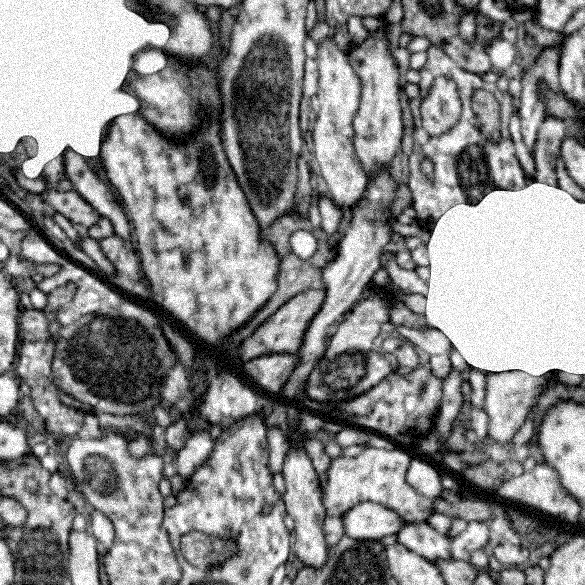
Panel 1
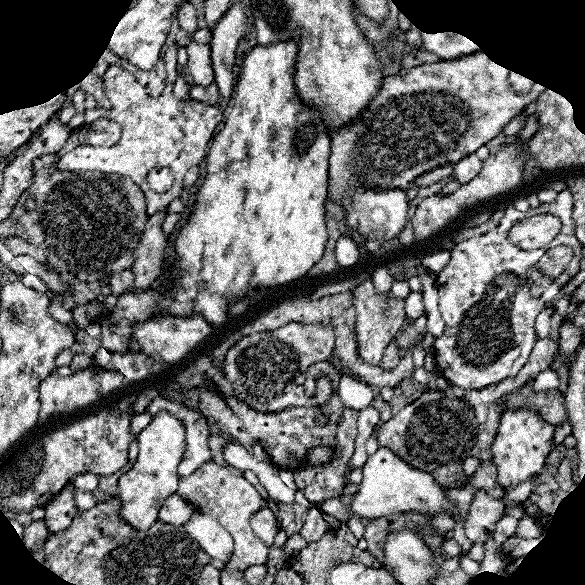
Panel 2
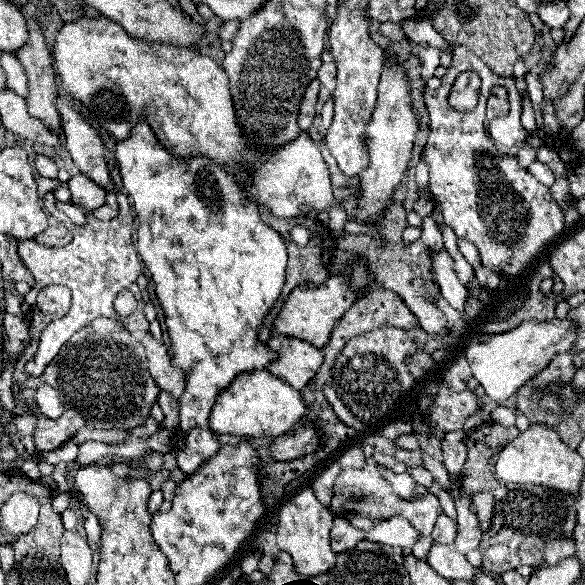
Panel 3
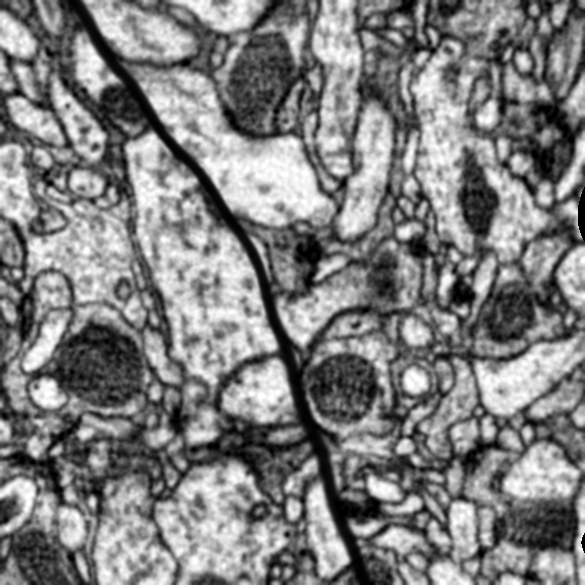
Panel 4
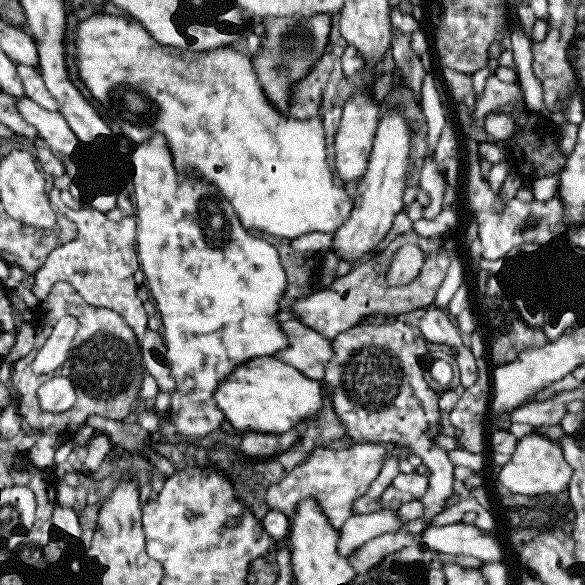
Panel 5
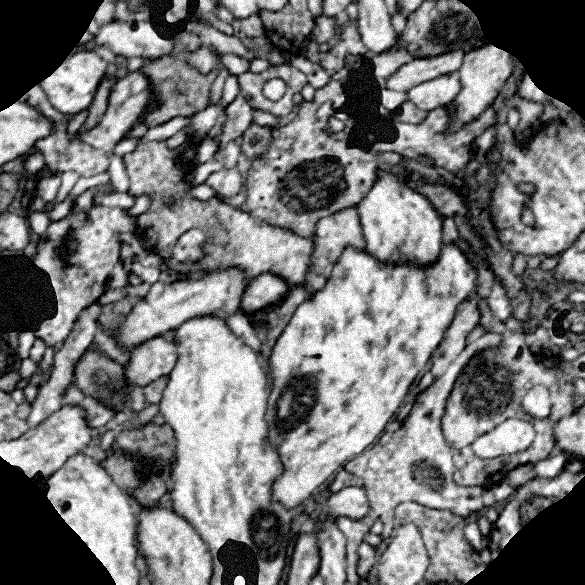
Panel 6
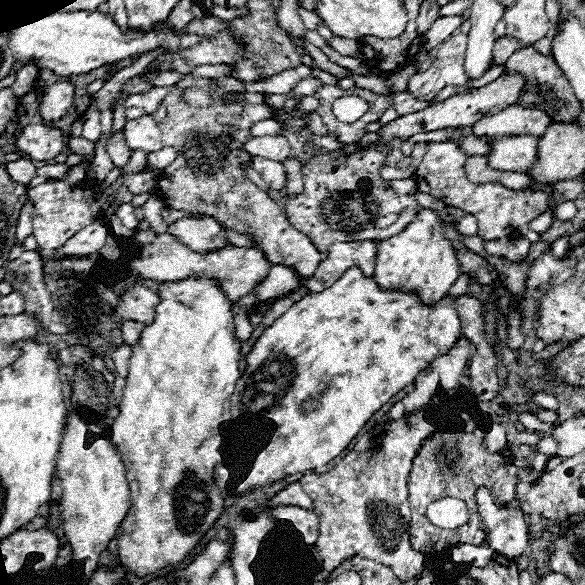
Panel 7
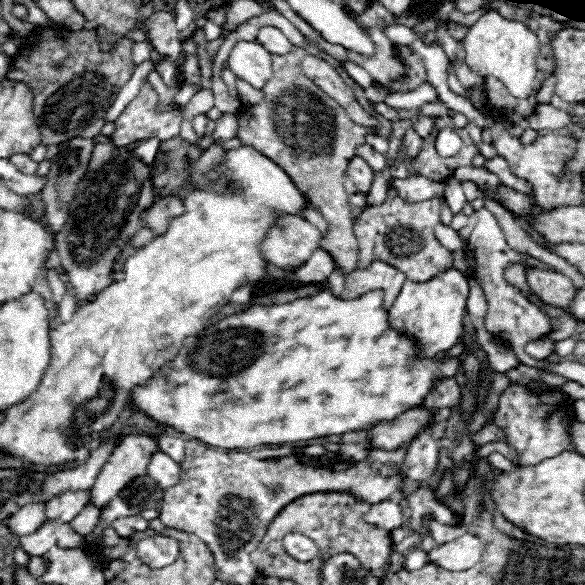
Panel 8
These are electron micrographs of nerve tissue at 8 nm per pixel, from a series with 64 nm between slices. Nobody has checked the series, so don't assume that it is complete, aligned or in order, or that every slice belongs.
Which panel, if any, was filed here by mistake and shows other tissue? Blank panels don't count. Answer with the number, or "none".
none

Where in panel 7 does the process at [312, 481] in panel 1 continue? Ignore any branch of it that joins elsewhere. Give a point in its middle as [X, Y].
[565, 150]

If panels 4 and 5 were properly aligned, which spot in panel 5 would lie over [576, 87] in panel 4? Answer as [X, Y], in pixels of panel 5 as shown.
[557, 96]

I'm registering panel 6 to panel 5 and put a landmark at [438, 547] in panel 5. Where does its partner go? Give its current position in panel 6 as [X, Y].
[397, 44]

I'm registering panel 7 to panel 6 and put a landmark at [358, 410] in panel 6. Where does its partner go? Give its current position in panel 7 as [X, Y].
[324, 414]

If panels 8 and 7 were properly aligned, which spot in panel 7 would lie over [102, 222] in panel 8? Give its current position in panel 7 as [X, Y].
[89, 308]

